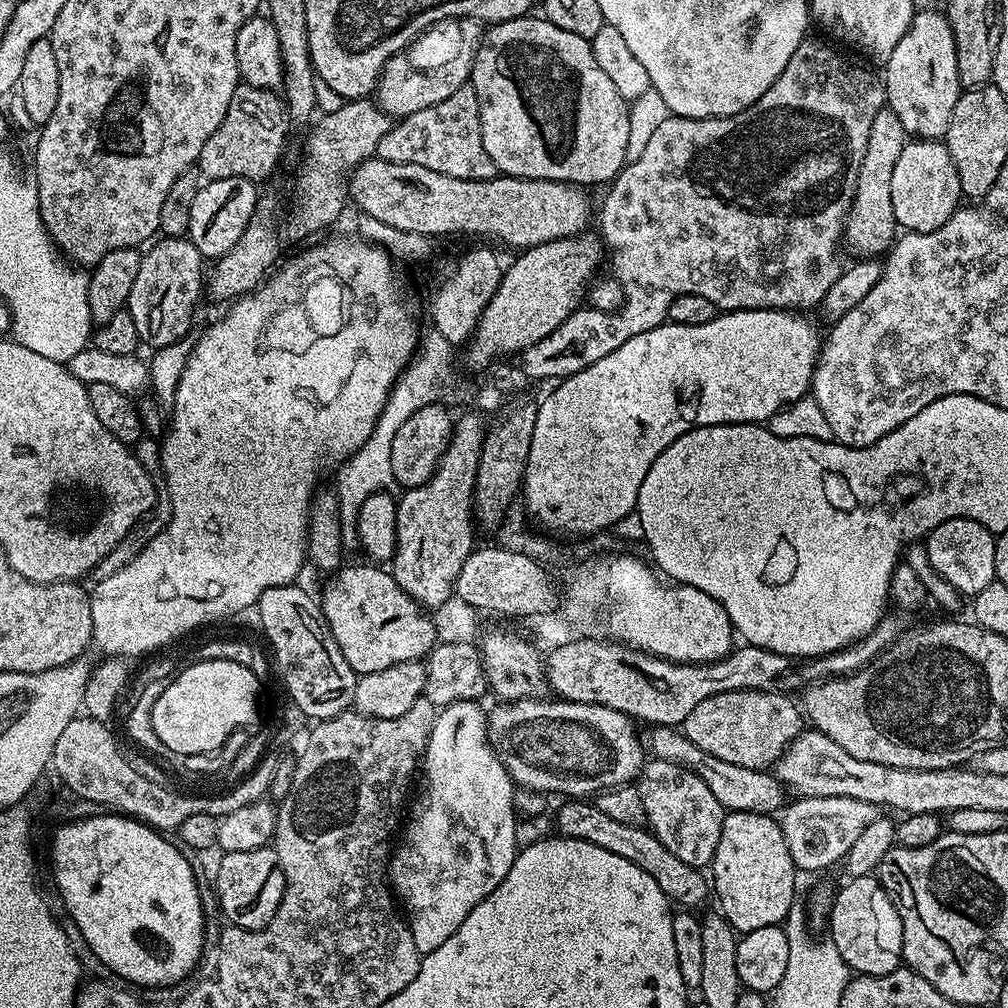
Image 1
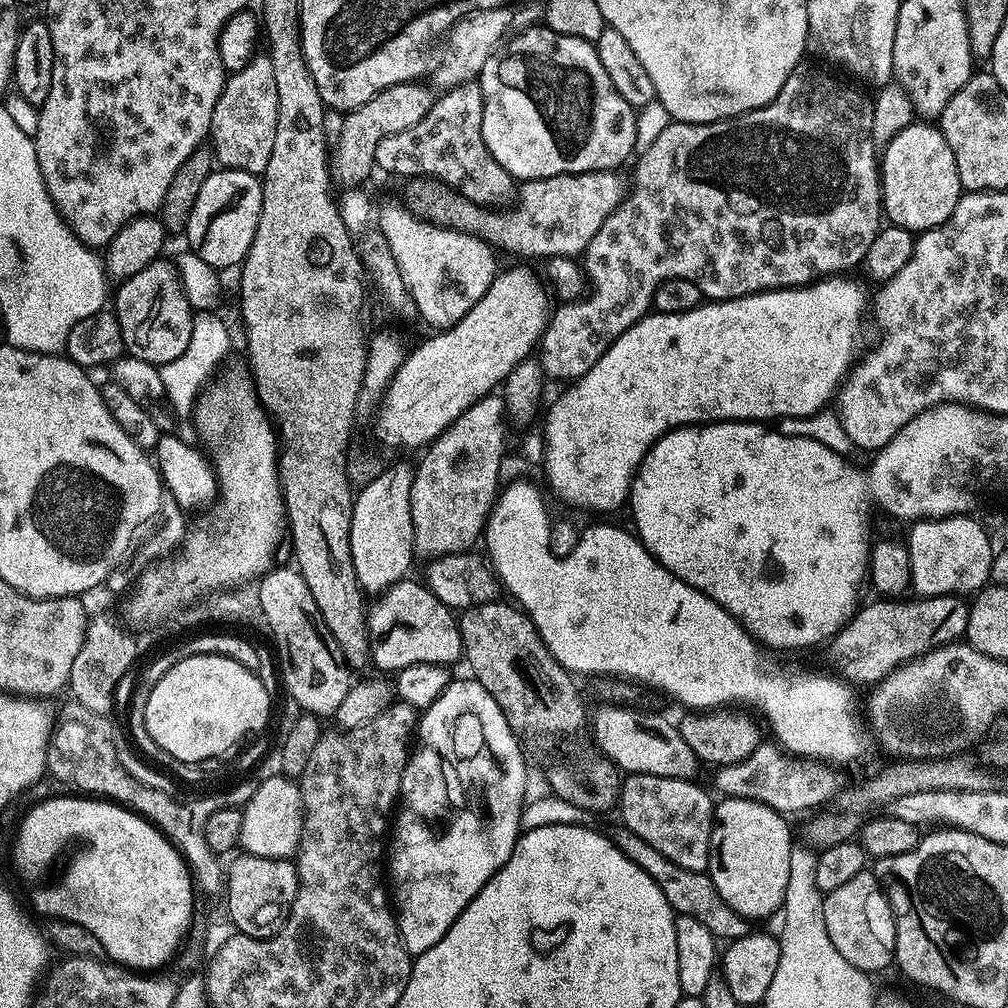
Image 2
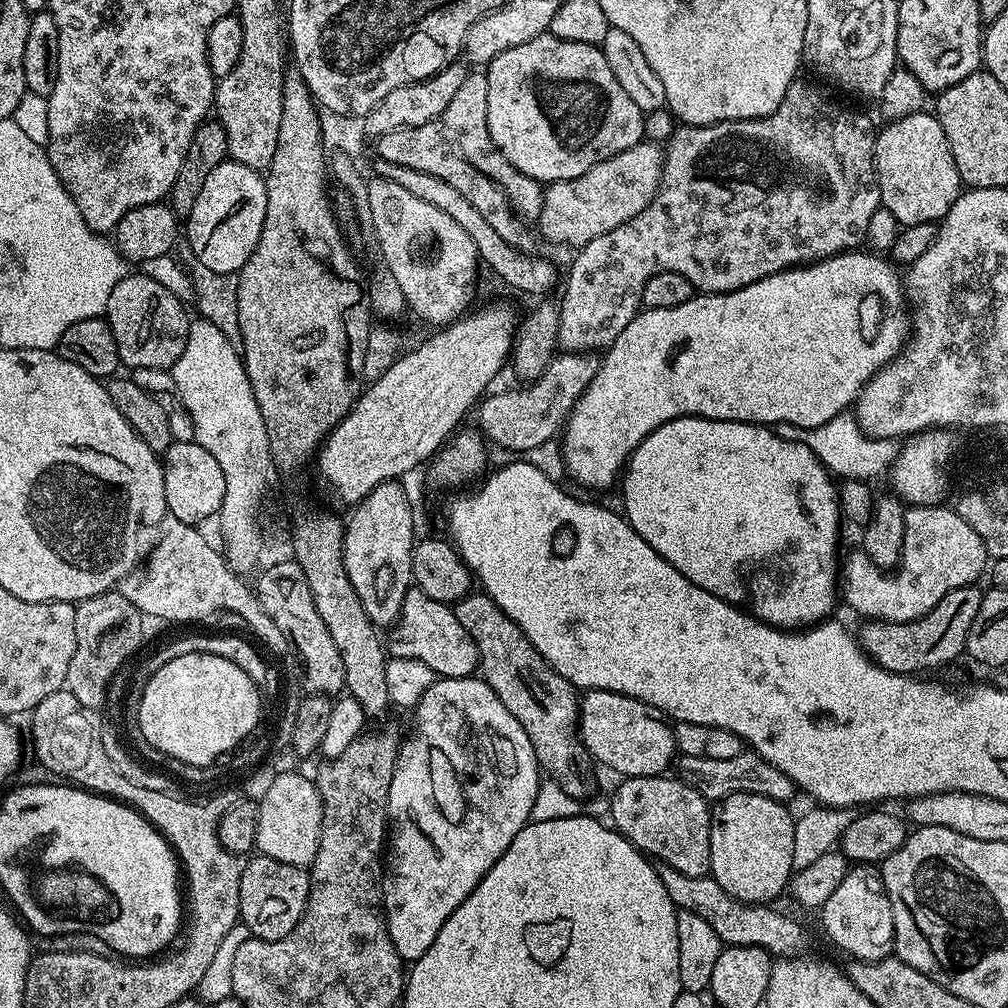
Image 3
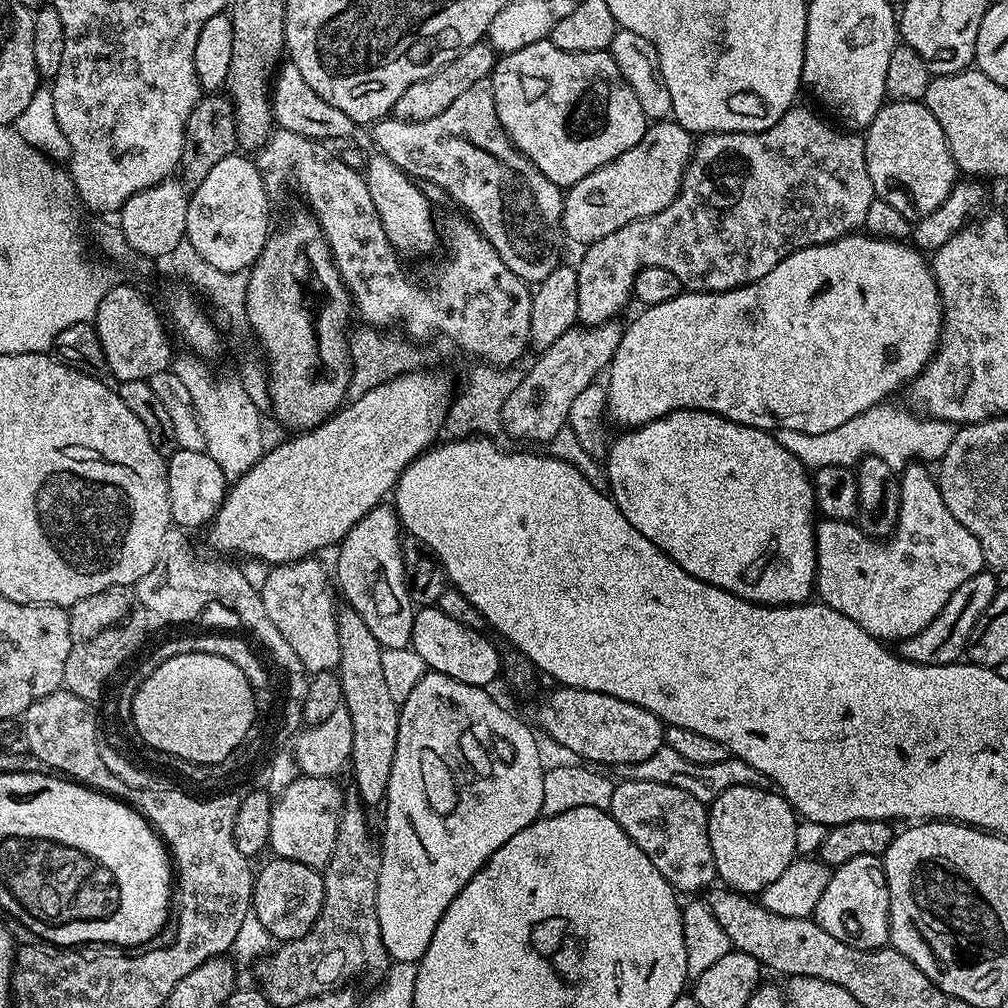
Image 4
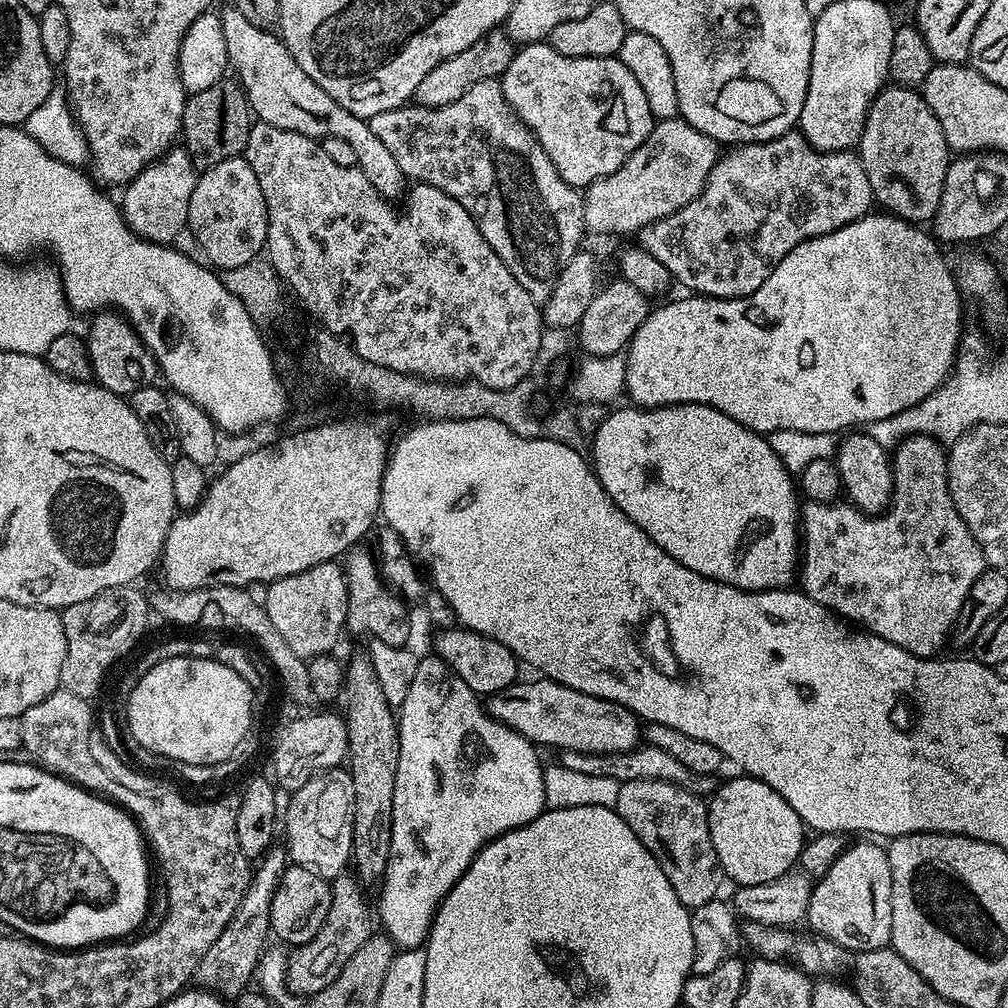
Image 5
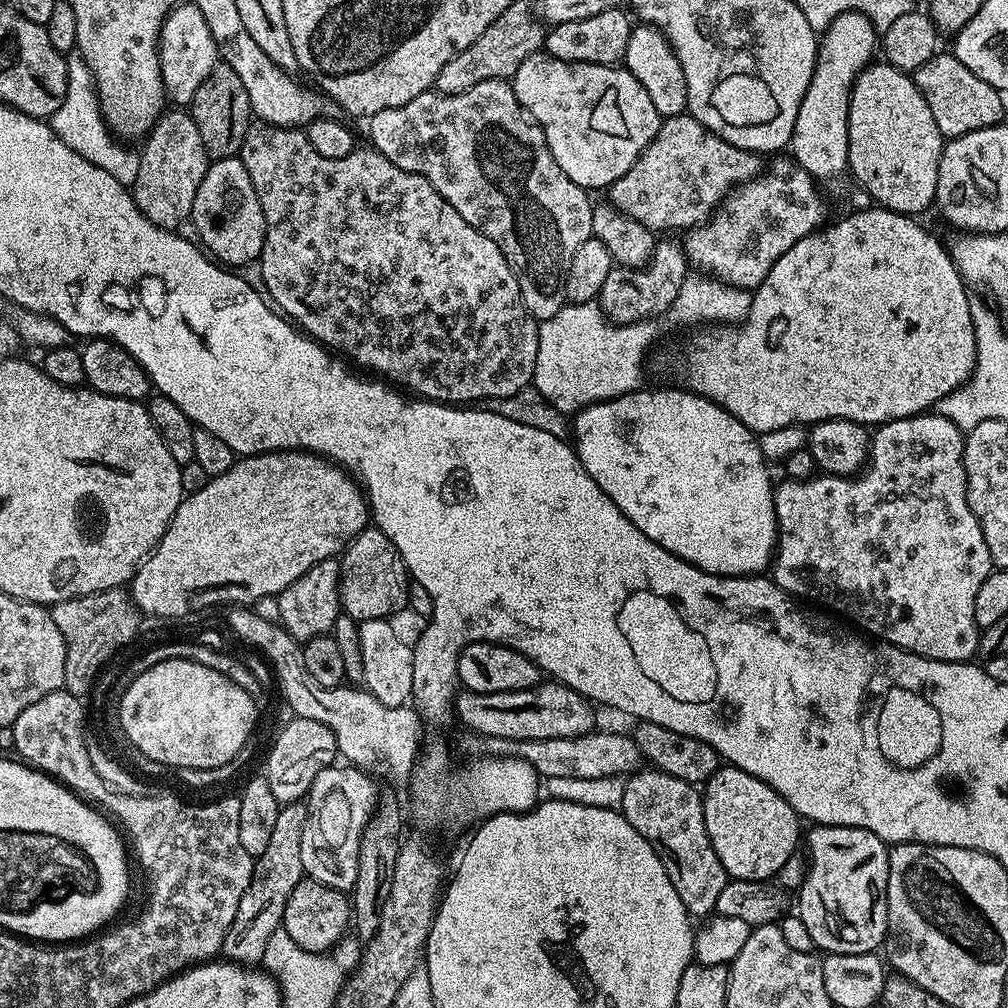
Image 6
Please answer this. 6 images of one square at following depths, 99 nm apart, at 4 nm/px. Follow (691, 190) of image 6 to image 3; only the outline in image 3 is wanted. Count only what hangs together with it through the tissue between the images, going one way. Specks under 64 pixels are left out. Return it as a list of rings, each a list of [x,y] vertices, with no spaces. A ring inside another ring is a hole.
[[[641,142],[630,146],[614,158],[590,166],[586,174],[569,180],[551,181],[543,189],[538,232],[552,244],[569,244],[572,250],[586,247],[594,238],[630,222],[654,198],[664,169],[664,148],[656,142]]]

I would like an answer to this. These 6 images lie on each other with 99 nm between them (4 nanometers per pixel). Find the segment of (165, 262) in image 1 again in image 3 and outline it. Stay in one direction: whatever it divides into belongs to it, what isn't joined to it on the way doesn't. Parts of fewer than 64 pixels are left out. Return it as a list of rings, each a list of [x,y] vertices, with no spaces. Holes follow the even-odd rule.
[[[129,274],[114,286],[114,294],[110,294],[110,302],[106,309],[106,319],[114,334],[114,342],[118,346],[118,358],[125,369],[133,368],[167,368],[178,361],[188,340],[190,316],[184,313],[185,305],[162,282],[154,282],[154,278],[143,274]]]

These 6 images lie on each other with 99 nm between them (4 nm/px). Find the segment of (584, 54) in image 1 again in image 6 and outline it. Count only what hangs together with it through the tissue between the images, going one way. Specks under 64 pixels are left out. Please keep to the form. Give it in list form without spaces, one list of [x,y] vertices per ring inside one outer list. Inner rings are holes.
[[[537,54],[526,58],[522,66],[510,81],[518,102],[542,126],[542,134],[546,134],[546,146],[550,146],[550,154],[554,154],[554,162],[562,166],[566,178],[570,178],[579,188],[607,189],[646,150],[646,146],[655,138],[662,123],[658,110],[654,110],[654,102],[650,102],[650,94],[642,90],[642,82],[634,78],[628,69],[611,64],[571,64],[569,60],[559,60],[547,54]]]

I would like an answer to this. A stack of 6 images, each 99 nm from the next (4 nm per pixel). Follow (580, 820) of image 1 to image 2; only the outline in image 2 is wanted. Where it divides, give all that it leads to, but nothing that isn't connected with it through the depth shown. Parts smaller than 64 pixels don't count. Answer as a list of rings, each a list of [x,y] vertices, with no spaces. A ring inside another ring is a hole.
[[[617,826],[613,832],[610,832],[610,839],[616,843],[618,850],[622,850],[622,854],[626,854],[626,858],[630,858],[630,862],[642,866],[642,870],[646,870],[646,874],[650,874],[650,878],[654,878],[654,882],[658,882],[658,886],[662,890],[662,894],[666,894],[666,902],[670,902],[673,912],[702,922],[702,926],[706,926],[706,930],[710,930],[710,934],[714,934],[717,941],[731,942],[750,931],[749,921],[739,916],[734,910],[730,910],[730,906],[726,906],[726,902],[722,902],[722,894],[718,894],[718,890],[707,872],[686,870],[682,866],[670,862],[670,858],[666,858],[666,854],[658,854],[658,850],[654,850],[654,846],[650,846],[650,842],[638,838],[638,834],[634,834],[634,830],[629,828]]]

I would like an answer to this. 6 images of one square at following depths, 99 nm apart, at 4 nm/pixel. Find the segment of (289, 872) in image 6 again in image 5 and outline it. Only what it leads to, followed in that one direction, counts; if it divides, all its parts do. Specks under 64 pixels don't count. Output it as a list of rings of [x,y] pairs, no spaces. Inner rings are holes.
[[[276,846],[263,853],[260,862],[260,865],[255,865],[252,879],[234,918],[230,918],[226,930],[222,930],[218,942],[214,942],[214,946],[210,946],[210,950],[206,950],[206,954],[202,954],[202,962],[198,962],[196,967],[195,983],[200,983],[197,985],[201,989],[221,998],[229,998],[228,996],[236,998],[251,985],[248,984],[251,980],[253,983],[258,972],[260,957],[266,951],[264,939],[269,939],[270,936],[268,915],[270,914],[272,893],[280,883],[280,875],[283,874],[285,868],[289,867],[290,860],[285,849]]]

